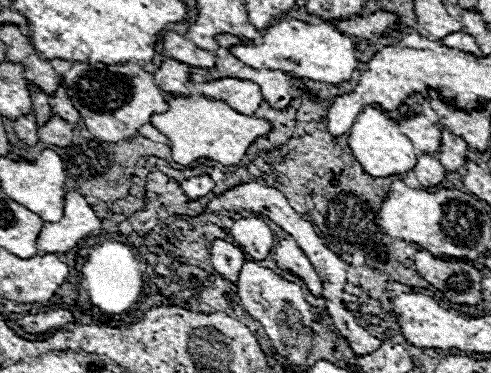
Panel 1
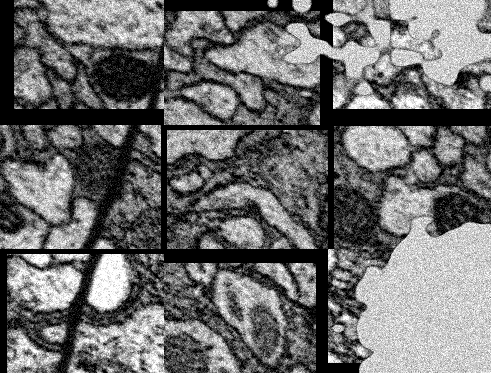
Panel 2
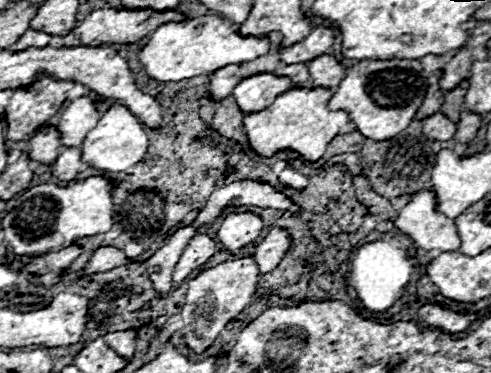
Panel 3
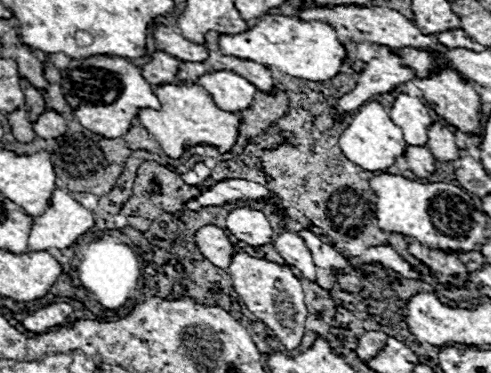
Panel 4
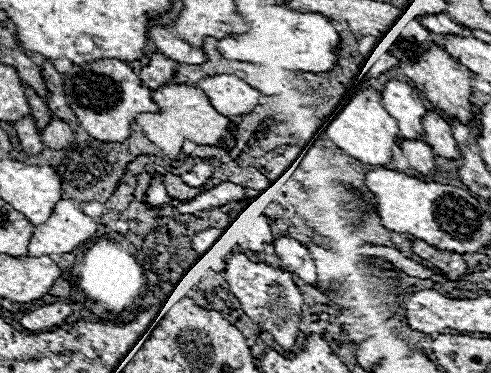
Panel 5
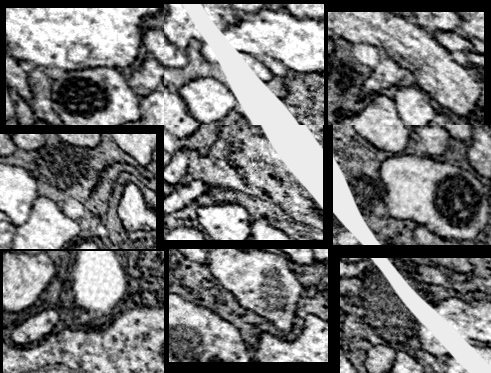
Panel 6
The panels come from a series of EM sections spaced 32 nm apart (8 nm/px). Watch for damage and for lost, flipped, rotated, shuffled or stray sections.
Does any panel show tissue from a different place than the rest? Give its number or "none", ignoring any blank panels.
none

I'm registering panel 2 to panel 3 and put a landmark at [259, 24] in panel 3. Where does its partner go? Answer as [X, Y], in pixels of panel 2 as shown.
[210, 30]

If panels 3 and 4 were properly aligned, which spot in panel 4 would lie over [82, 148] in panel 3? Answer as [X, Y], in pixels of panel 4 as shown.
[408, 148]

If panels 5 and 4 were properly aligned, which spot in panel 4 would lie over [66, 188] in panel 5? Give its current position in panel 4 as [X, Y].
[58, 176]

